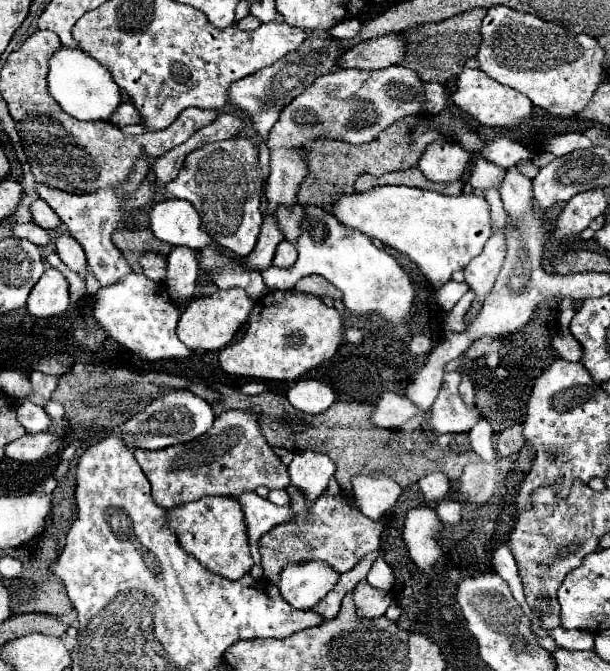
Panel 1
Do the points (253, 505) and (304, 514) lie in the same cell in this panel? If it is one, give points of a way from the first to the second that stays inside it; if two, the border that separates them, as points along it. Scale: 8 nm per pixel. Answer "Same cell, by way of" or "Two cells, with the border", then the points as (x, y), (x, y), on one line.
Two cells, with the border (260, 553), (259, 540), (261, 536), (271, 530), (273, 526), (294, 518), (289, 505)

